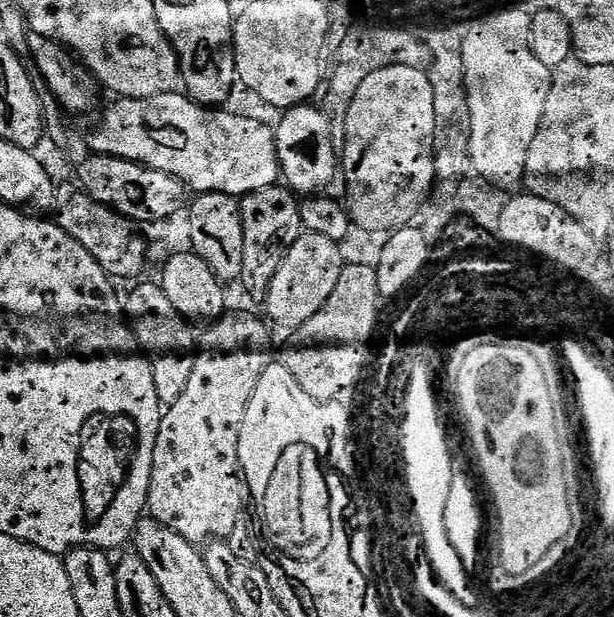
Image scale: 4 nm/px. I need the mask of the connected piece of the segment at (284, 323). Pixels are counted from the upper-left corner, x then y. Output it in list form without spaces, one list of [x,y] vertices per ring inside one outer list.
[[[306,231],[299,236],[297,243],[293,243],[293,247],[289,247],[265,294],[266,316],[272,326],[280,325],[286,331],[294,331],[309,319],[313,319],[313,315],[317,315],[321,307],[325,307],[329,295],[333,295],[333,287],[337,287],[337,279],[341,279],[345,264],[345,258],[339,249],[342,249],[340,242]]]

